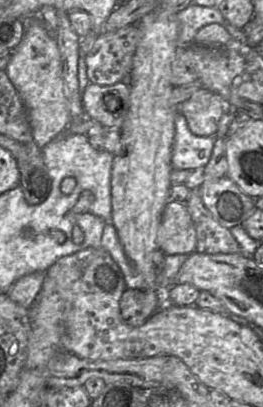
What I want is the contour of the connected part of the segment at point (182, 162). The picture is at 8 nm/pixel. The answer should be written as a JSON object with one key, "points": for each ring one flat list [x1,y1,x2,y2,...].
{"points":[[182,112,175,116,175,136,172,151,173,169,204,169,210,160,215,136,197,136,189,129]]}

